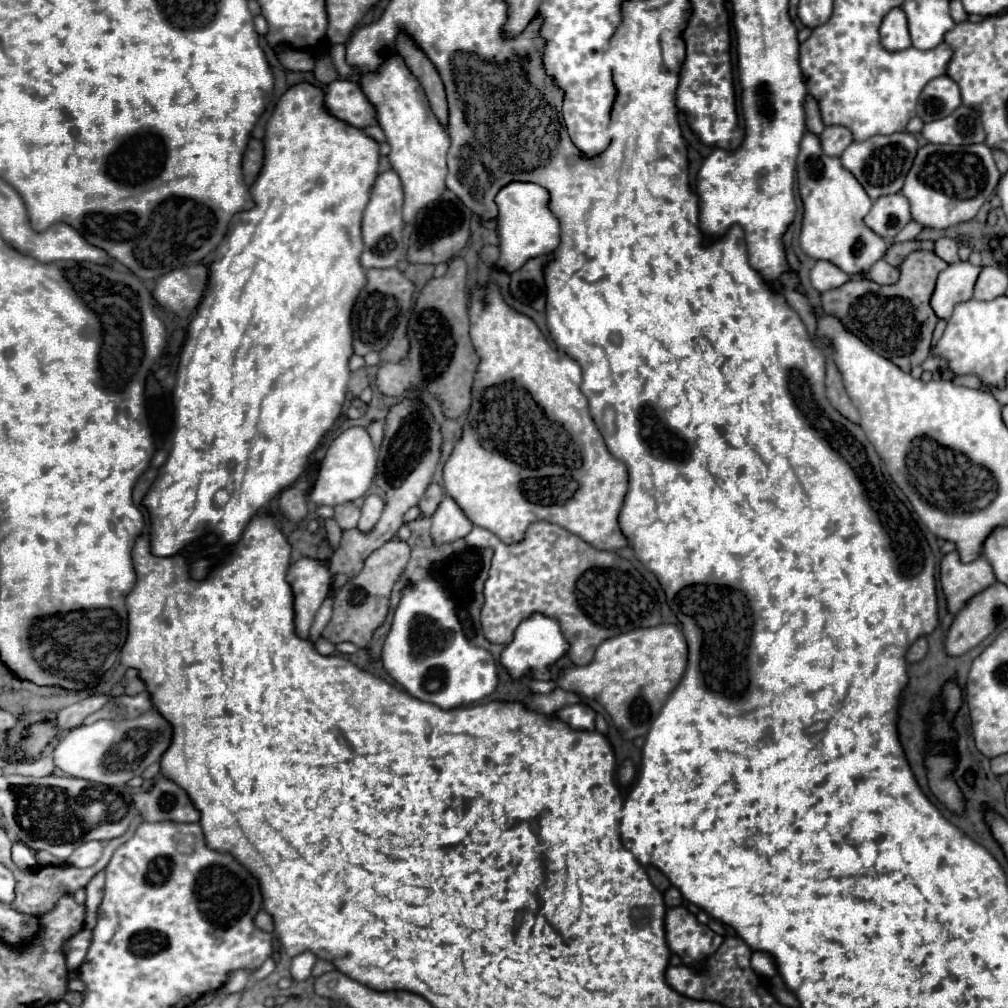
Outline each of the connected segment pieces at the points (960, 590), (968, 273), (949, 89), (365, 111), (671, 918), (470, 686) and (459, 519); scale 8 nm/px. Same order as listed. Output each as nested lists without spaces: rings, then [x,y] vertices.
[[[950,552],[940,564],[940,584],[948,602],[948,612],[958,614],[972,596],[996,584],[996,576],[986,558],[962,564],[958,552]]]
[[[956,262],[940,272],[930,300],[932,310],[940,320],[948,320],[952,316],[952,308],[958,302],[966,302],[972,298],[978,274],[980,266],[972,266],[970,262]]]
[[[938,76],[924,86],[916,104],[916,114],[922,118],[922,122],[934,122],[950,116],[958,106],[958,84],[950,76]]]
[[[334,80],[326,88],[326,108],[332,116],[356,126],[378,126],[376,124],[376,112],[372,112],[372,104],[368,104],[368,98],[364,96],[364,90],[358,82],[352,80]]]
[[[686,906],[668,908],[666,940],[670,950],[678,954],[684,964],[698,964],[698,960],[716,952],[718,946],[724,942],[720,934],[700,924]]]
[[[430,574],[400,590],[398,608],[382,644],[382,666],[410,696],[444,710],[484,700],[498,684],[492,654],[468,642],[458,620],[458,602]]]
[[[444,496],[438,510],[432,514],[432,538],[434,542],[452,542],[464,538],[472,530],[472,522],[456,504],[454,498]]]

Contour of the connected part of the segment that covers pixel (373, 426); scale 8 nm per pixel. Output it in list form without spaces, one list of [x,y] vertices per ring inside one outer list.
[[[372,420],[372,422],[366,426],[366,430],[368,430],[368,434],[372,436],[374,444],[378,446],[378,442],[380,442],[382,436],[384,436],[384,422],[382,422],[382,420]]]

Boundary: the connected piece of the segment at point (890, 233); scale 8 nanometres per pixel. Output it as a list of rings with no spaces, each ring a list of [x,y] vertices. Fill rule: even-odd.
[[[898,192],[892,196],[880,196],[864,218],[864,224],[872,228],[884,240],[892,240],[910,222],[908,200]]]

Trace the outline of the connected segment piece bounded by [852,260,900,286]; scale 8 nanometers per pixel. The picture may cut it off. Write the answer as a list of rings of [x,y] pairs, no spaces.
[[[878,260],[872,268],[870,268],[870,272],[866,274],[866,276],[852,276],[852,278],[868,278],[868,280],[872,280],[872,282],[876,282],[876,284],[896,284],[896,280],[900,278],[900,270],[898,268],[892,268],[888,262],[884,262],[884,260]]]

